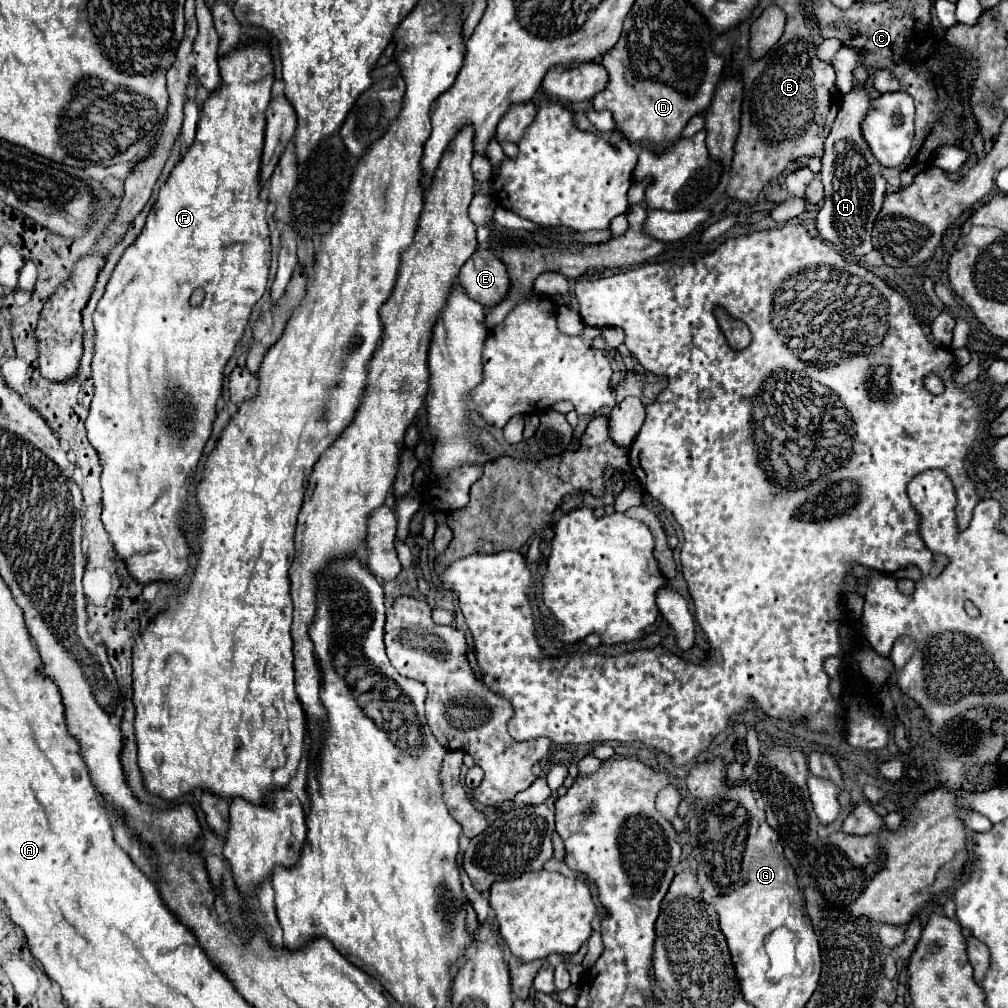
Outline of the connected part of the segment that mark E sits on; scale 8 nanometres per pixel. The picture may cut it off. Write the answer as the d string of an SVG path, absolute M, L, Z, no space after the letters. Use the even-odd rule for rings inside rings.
M477 249L461 267L459 285L483 307L493 307L503 301L509 287L509 275L491 249Z

